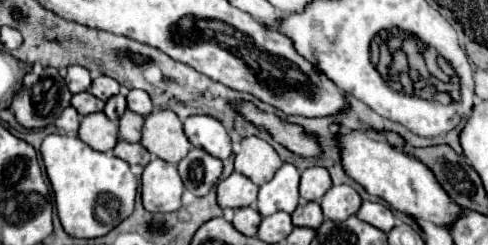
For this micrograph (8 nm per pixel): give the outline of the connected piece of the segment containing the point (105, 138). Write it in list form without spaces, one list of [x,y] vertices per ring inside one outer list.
[[[91,113],[81,119],[79,139],[95,151],[111,151],[119,139],[117,123],[107,119],[105,113]]]

